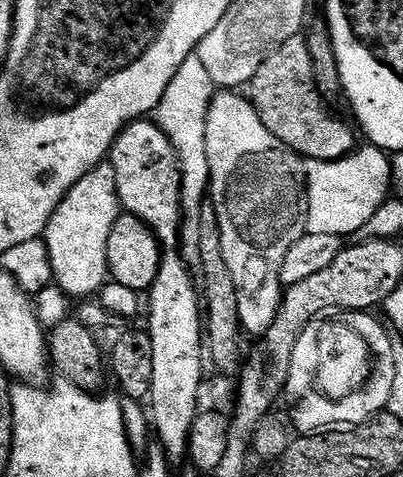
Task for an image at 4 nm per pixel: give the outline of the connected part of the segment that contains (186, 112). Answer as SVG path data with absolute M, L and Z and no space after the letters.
M193 53L187 57L185 64L181 64L181 68L177 68L177 76L169 80L169 88L165 88L165 96L161 96L153 112L155 125L161 128L161 132L165 132L165 136L169 136L177 152L181 172L181 204L183 217L186 219L181 231L184 239L198 239L199 210L209 198L211 177L209 176L209 156L205 148L205 130L209 104L215 99L216 93L217 87L209 76L209 71L202 66L198 53Z

